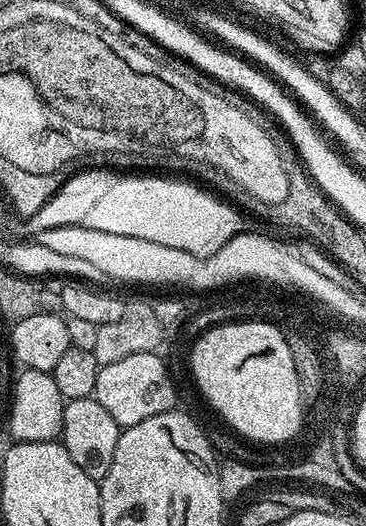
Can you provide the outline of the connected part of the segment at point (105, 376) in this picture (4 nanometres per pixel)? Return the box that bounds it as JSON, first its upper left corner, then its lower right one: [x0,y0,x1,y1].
[92,352,178,428]

